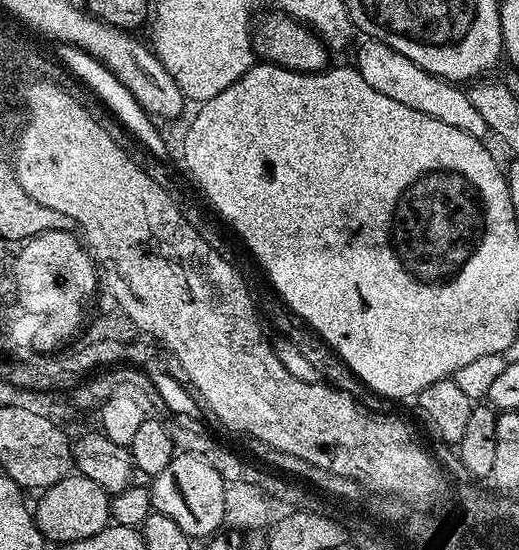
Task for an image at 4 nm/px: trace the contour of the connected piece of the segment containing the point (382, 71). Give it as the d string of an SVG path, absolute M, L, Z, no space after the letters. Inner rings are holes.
M368 38L362 41L357 48L355 67L359 74L363 74L367 86L372 86L374 90L379 90L379 94L392 98L402 106L419 110L419 114L431 114L431 118L439 118L439 122L447 122L447 126L455 126L455 130L463 130L463 134L471 134L476 140L484 141L490 135L487 122L483 122L479 110L471 106L471 98L464 87L445 80L442 76L431 75L423 70L423 66L415 66L411 58L403 58L403 54L387 46L387 42Z

